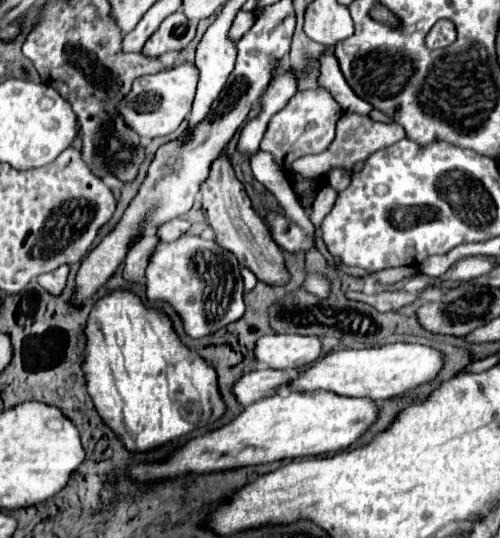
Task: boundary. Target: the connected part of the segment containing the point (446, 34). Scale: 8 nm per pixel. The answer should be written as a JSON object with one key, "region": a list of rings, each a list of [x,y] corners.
{"region":[[[440,19],[430,33],[426,35],[426,47],[428,49],[440,49],[440,47],[448,47],[452,45],[456,39],[456,29],[454,23],[450,23],[448,19]]]}

